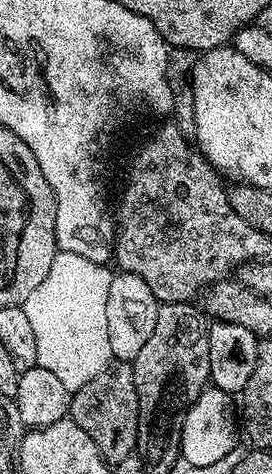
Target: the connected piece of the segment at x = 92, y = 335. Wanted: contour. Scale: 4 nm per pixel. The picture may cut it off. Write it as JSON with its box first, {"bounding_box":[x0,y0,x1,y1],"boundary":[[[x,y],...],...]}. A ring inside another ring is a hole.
{"bounding_box":[26,251,113,394],"boundary":[[[56,251],[53,266],[49,266],[49,274],[45,282],[29,294],[26,307],[30,309],[31,321],[35,329],[33,338],[37,338],[38,367],[53,370],[57,378],[72,394],[85,382],[97,378],[97,374],[108,371],[107,360],[112,359],[109,346],[109,322],[105,319],[105,302],[109,302],[109,286],[113,275],[112,269],[102,264],[89,262],[89,258],[81,258],[81,254],[69,254]]]}

